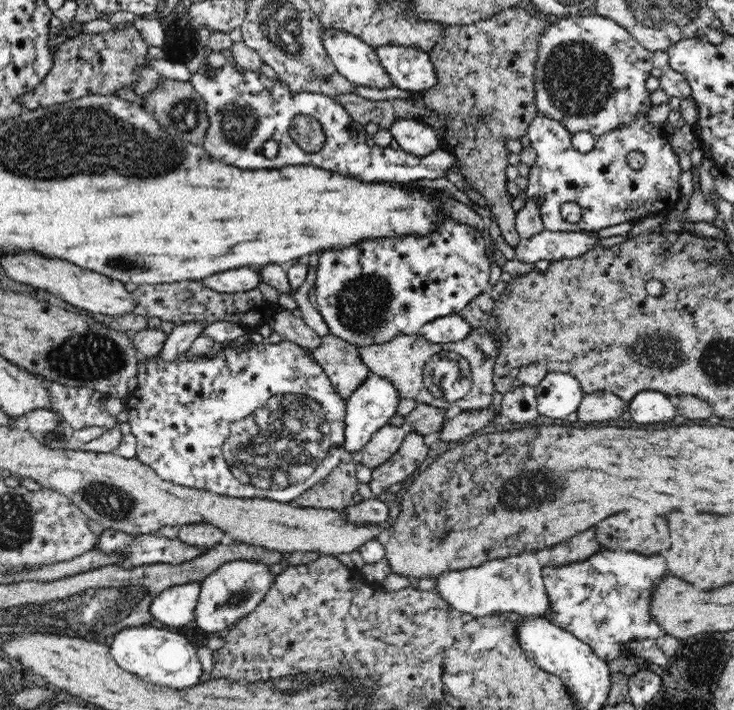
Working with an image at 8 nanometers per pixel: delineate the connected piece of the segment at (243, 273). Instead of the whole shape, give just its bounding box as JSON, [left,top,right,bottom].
[200,266,260,293]

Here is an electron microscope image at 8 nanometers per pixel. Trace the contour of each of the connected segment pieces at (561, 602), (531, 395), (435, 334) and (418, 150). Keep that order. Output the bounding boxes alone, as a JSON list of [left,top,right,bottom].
[[543,550,666,662],[499,384,541,426],[419,314,471,344],[388,119,442,156]]

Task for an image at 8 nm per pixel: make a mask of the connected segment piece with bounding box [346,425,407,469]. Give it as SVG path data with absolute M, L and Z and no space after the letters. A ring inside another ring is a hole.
M384 425L371 436L370 442L359 453L350 454L346 459L371 469L376 468L398 452L406 435L402 427Z

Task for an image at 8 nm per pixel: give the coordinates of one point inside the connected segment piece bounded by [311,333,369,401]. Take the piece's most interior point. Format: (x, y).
(339, 359)

